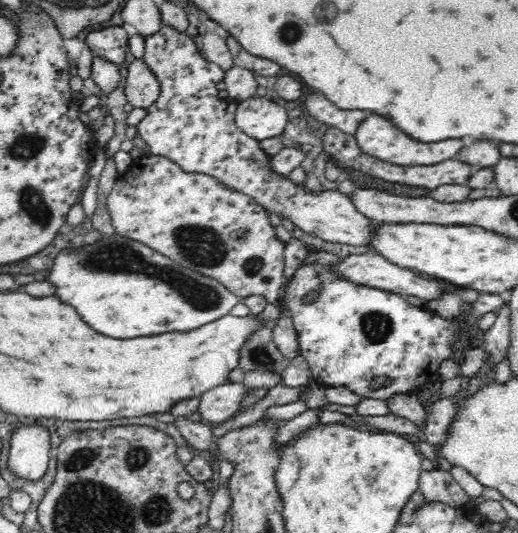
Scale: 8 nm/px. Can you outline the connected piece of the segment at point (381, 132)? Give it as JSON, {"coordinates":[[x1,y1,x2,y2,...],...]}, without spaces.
{"coordinates":[[376,114,366,116,366,120,358,126,356,140,358,140,358,146,362,148,362,152,376,156,382,162,396,164,396,166,432,166,442,160,454,158,454,154,458,154,458,150,462,148,460,140,444,140,444,142,434,142,434,144,414,142,414,140,406,138,406,134,402,134,402,130,398,130,388,120,384,120,382,116,376,116]]}

